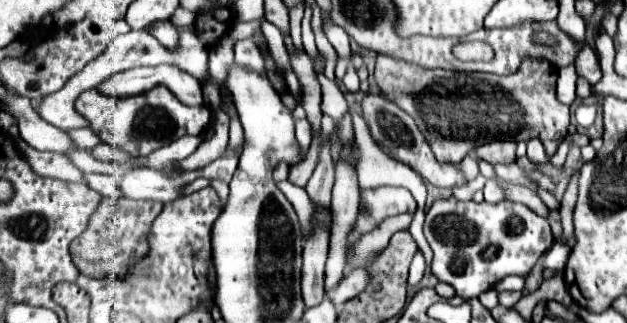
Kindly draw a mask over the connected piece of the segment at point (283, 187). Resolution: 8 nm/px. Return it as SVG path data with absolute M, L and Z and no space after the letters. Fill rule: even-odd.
M289 180L277 182L277 188L285 194L285 198L293 204L299 220L301 220L301 228L303 228L303 236L309 236L311 232L311 220L315 214L315 204L311 204L305 188L299 188L295 184L291 184Z

